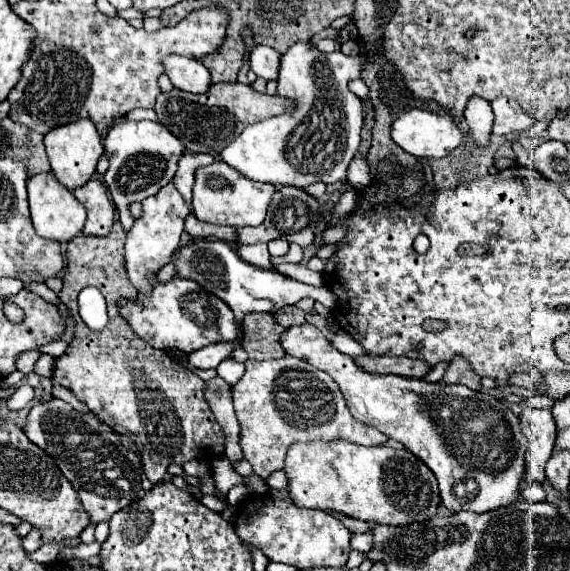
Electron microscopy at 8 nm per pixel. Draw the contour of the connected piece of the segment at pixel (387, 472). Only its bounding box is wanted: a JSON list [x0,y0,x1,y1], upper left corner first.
[284,441,440,525]

